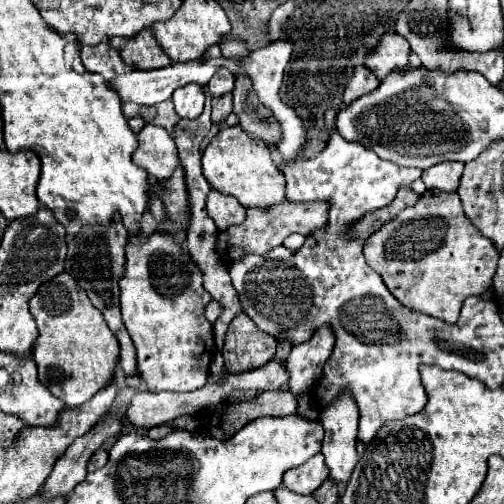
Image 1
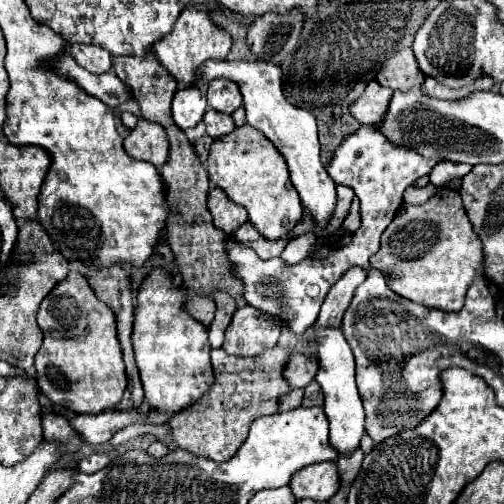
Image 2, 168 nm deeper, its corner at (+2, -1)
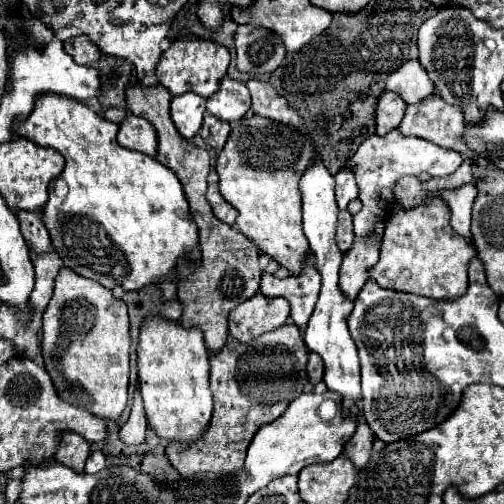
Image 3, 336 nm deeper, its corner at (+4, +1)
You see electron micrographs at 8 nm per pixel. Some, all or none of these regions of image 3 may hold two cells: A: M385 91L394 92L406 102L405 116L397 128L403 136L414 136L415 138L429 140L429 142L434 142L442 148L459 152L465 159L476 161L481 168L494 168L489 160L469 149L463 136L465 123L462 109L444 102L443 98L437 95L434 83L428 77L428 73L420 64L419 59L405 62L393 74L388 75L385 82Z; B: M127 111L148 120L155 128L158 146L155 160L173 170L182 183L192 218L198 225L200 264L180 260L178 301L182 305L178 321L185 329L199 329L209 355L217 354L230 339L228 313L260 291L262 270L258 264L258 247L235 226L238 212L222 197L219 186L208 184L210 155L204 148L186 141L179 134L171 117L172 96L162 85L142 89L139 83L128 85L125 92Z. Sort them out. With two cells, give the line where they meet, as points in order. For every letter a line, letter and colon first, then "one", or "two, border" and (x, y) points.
A: two, border (435, 93), (422, 101), (407, 105)
B: two, border (209, 185), (206, 188), (205, 197), (211, 212), (217, 219), (234, 225)

